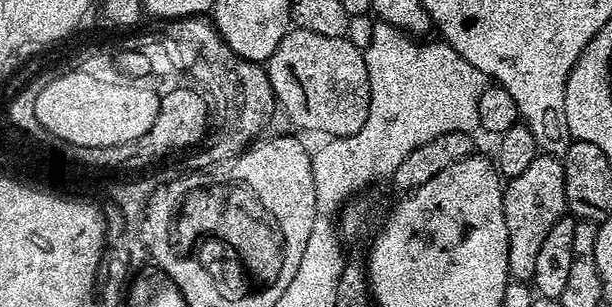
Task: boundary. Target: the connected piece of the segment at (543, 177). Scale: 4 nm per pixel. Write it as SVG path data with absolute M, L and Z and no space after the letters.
M537 155L534 163L522 171L522 175L511 178L503 186L504 214L506 215L506 235L508 236L508 275L513 282L531 282L534 267L538 264L538 251L550 227L558 223L558 219L566 213L566 187L564 186L564 162L559 157Z

